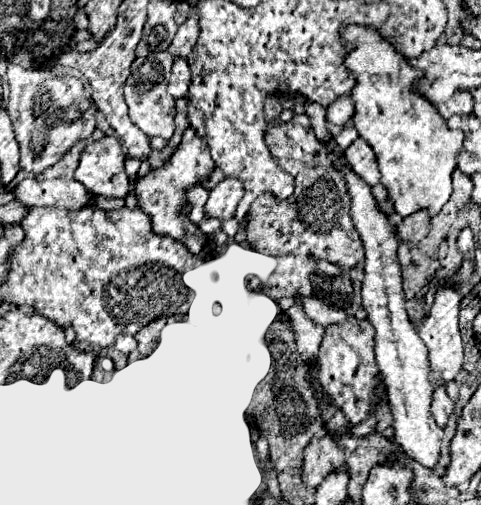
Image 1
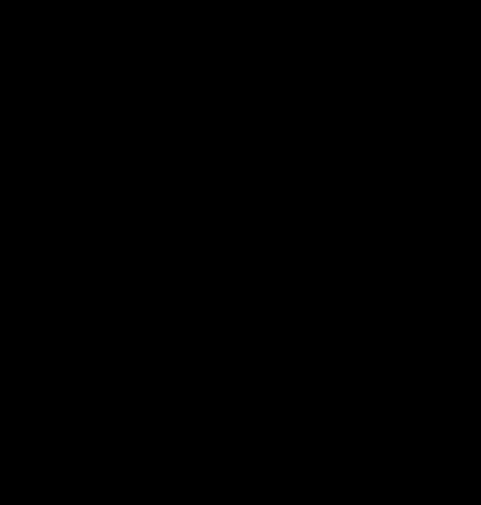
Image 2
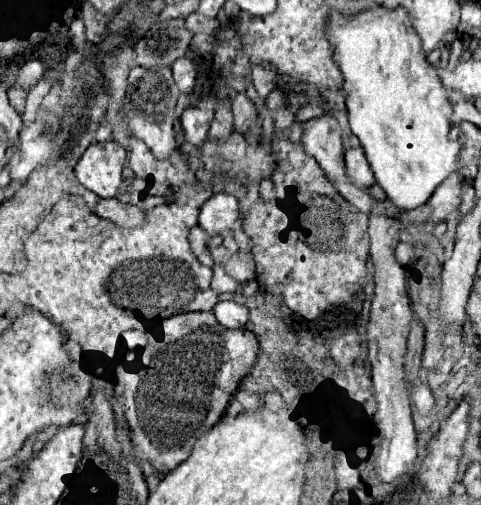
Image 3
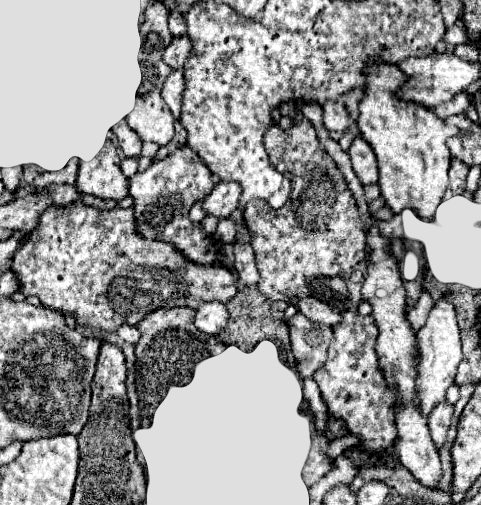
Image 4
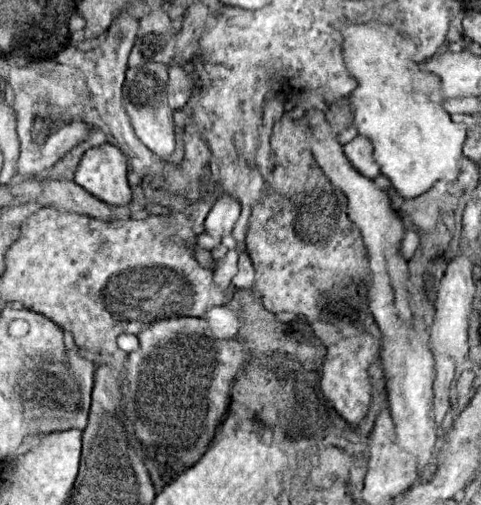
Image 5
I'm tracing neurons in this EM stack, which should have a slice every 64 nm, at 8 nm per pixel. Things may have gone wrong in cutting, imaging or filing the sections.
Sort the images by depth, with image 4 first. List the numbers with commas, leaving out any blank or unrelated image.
4, 1, 5, 3

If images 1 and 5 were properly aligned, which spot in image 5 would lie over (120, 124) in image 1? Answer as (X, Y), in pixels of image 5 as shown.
(118, 132)

